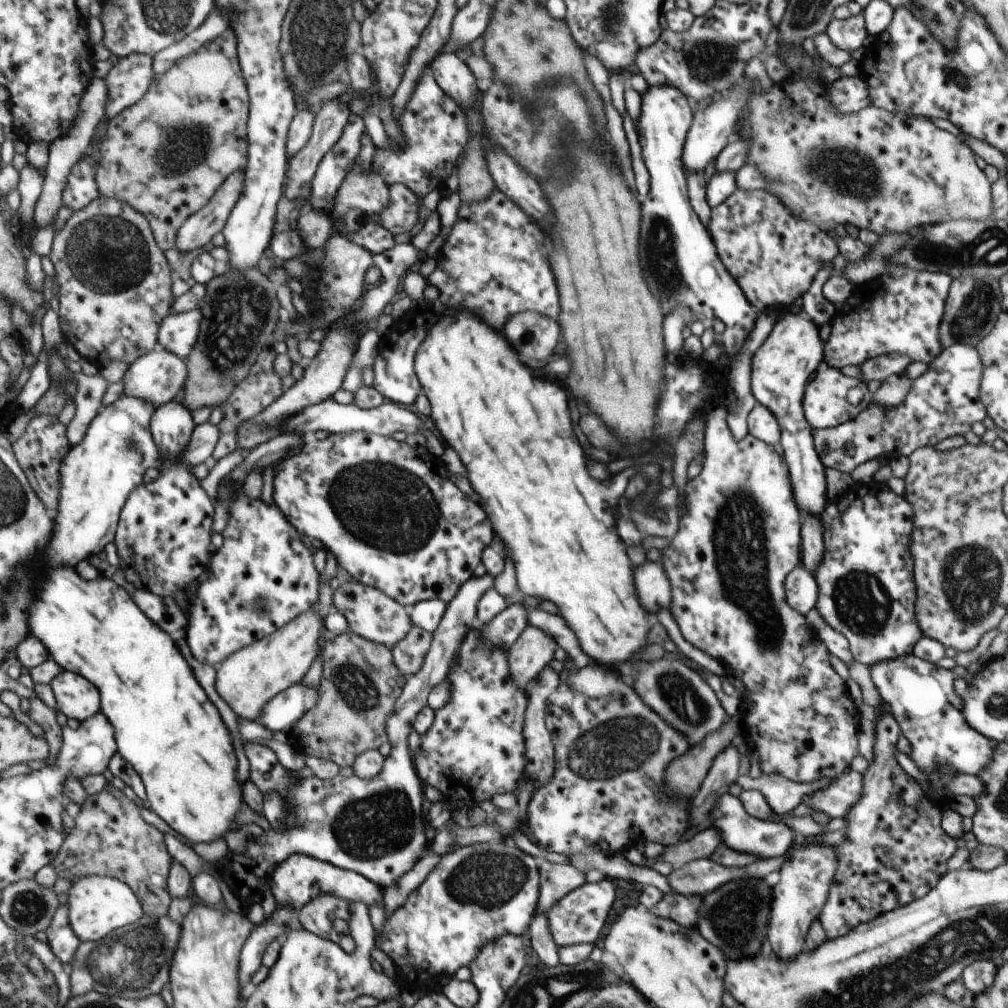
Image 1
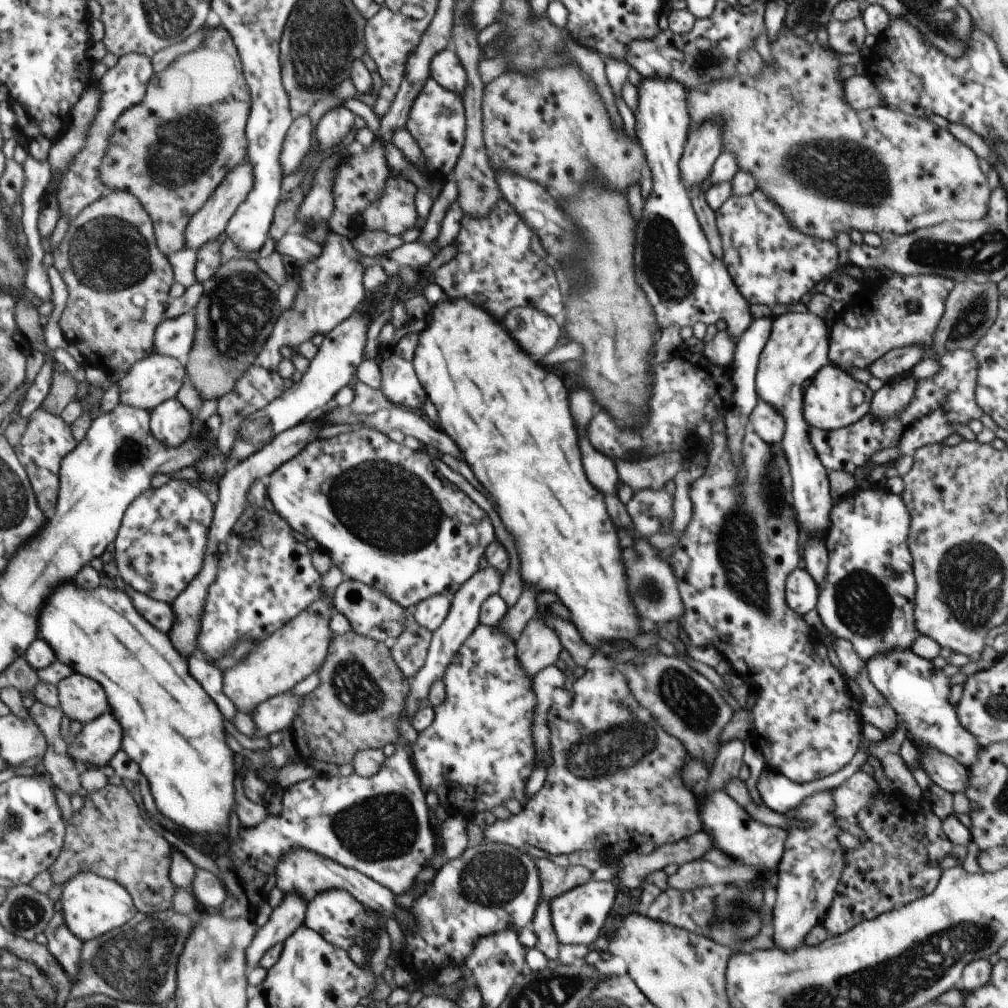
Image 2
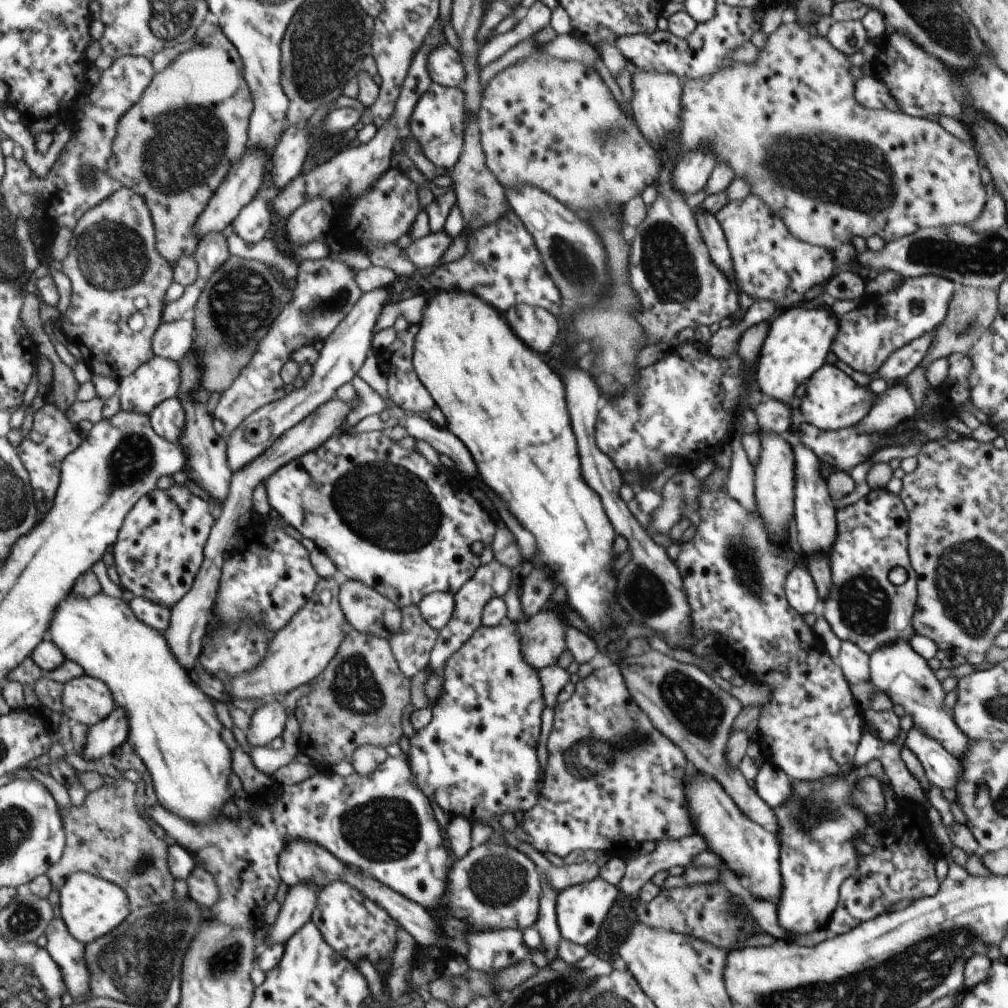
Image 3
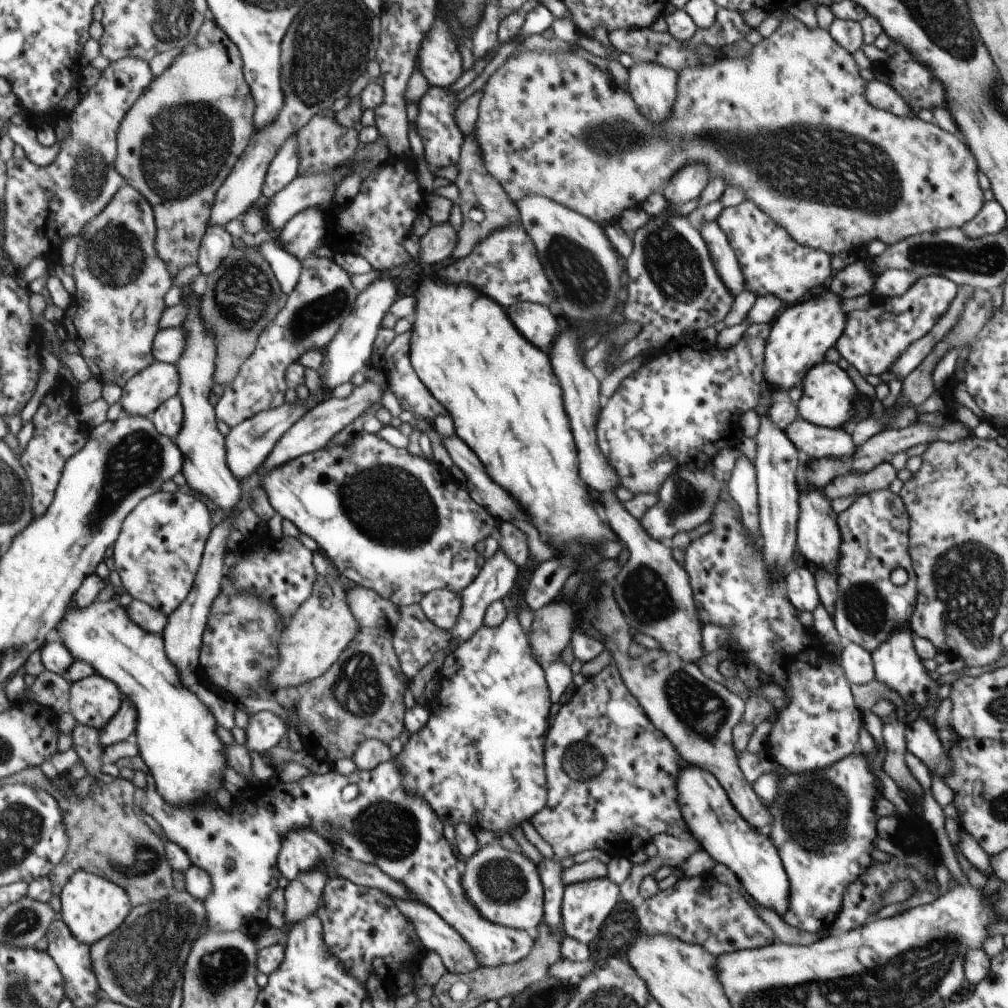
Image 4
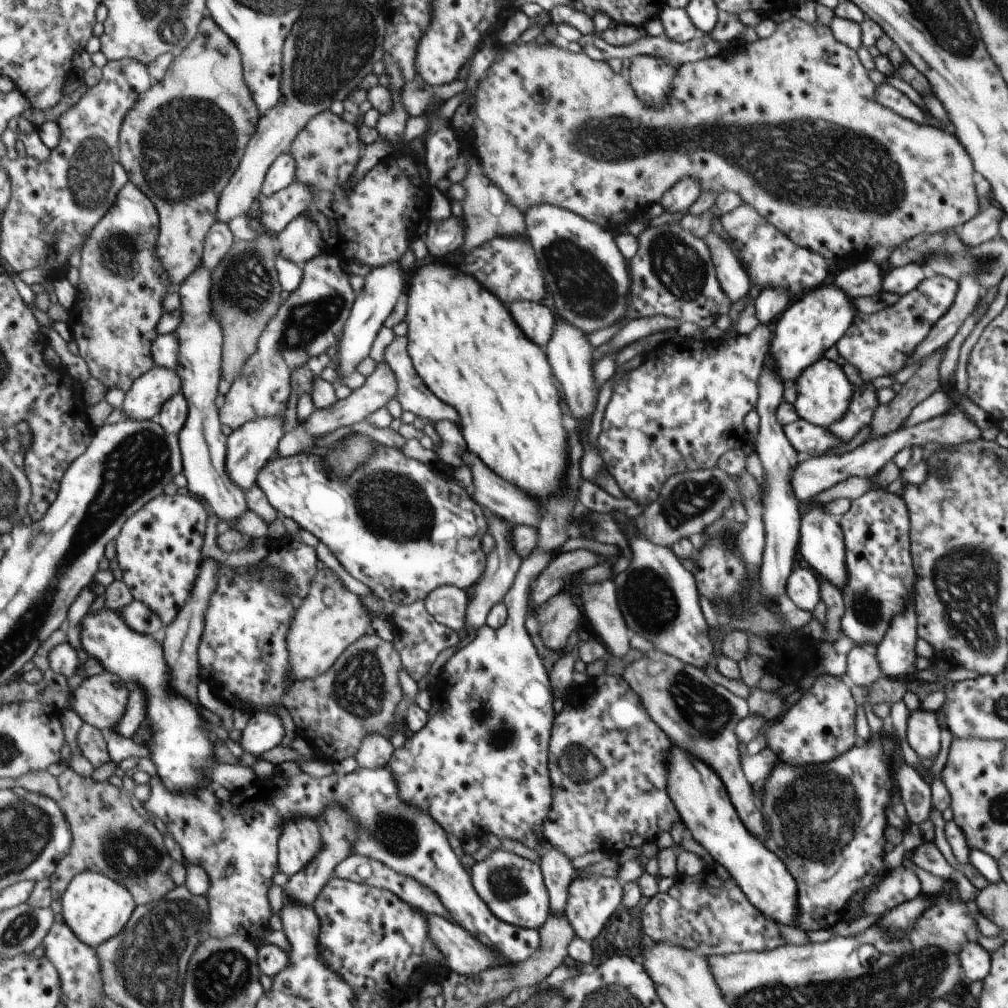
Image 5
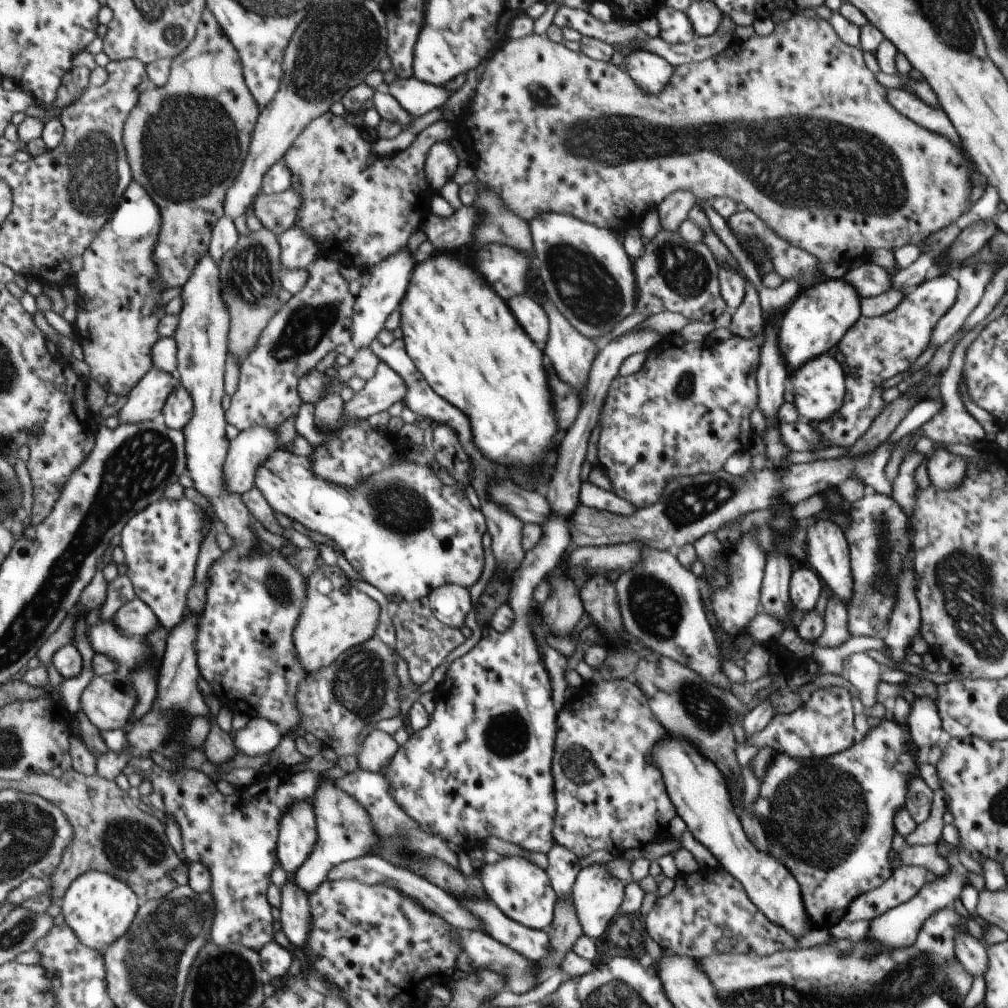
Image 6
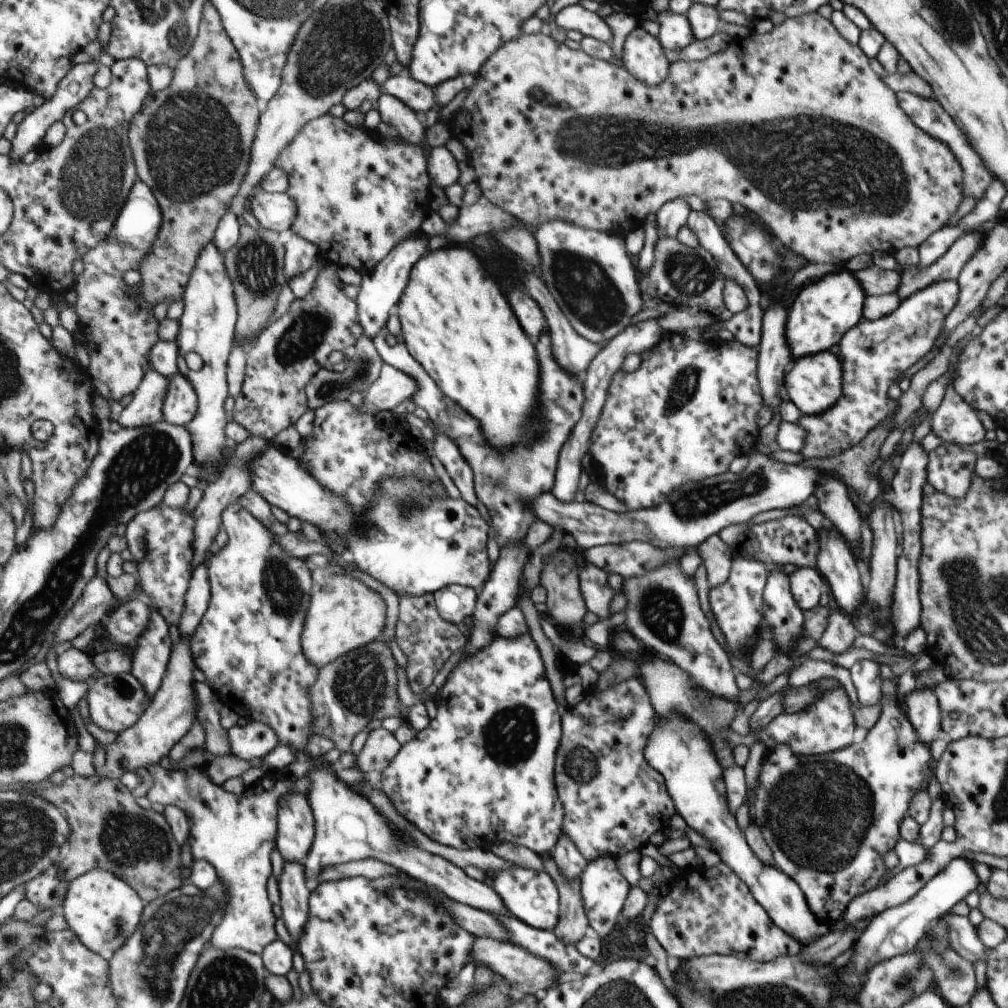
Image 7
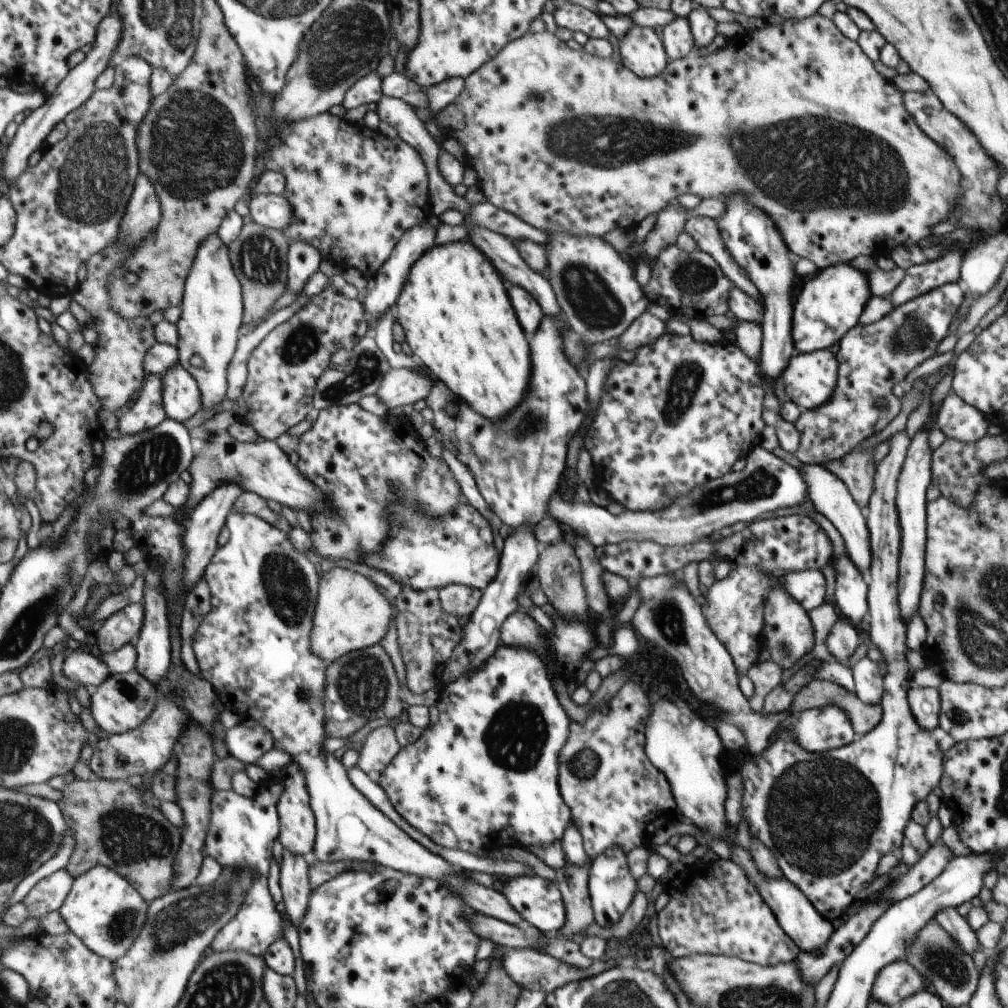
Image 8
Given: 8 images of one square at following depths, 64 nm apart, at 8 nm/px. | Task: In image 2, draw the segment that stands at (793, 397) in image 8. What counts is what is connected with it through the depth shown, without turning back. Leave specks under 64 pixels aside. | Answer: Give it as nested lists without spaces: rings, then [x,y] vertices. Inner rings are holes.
[[[832,364],[826,365],[817,373],[814,380],[810,382],[809,388],[806,389],[805,418],[809,421],[810,426],[825,431],[838,430],[861,421],[870,408],[870,398],[872,398],[872,390],[868,388],[868,385],[862,384],[861,381],[856,382],[854,378],[850,378],[848,374],[844,374],[840,368],[836,368]],[[852,390],[862,392],[860,404],[852,404],[852,400],[850,400]]]

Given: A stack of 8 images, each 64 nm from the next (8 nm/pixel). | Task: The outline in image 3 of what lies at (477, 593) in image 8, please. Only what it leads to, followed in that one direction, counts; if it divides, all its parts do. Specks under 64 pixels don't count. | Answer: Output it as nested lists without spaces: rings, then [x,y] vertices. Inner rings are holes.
[[[434,592],[419,602],[422,618],[434,630],[442,630],[451,621],[456,602],[450,592]]]

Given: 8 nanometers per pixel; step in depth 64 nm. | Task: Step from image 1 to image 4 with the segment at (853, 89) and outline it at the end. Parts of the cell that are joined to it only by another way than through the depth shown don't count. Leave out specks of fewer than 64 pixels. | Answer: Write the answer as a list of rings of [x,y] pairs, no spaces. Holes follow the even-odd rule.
[[[874,79],[872,82],[868,81],[864,96],[876,108],[893,111],[895,115],[915,116],[910,104],[892,86],[880,80]]]

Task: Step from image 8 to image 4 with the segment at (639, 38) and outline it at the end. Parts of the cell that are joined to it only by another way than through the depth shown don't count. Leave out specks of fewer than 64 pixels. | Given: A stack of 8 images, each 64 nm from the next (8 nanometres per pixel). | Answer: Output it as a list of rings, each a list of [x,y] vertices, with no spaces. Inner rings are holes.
[[[635,60],[628,69],[626,86],[650,122],[664,122],[672,116],[677,104],[678,74],[658,62]]]

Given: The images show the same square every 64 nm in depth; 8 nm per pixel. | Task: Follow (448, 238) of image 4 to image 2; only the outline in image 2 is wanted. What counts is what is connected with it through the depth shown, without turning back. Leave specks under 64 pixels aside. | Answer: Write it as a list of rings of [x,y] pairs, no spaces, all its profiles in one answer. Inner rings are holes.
[[[418,241],[404,243],[400,248],[395,248],[383,255],[362,255],[360,262],[364,268],[378,264],[392,278],[398,275],[398,266],[410,266],[417,271],[423,270],[423,266],[428,266],[439,252],[436,243],[436,241],[430,244],[420,244]]]

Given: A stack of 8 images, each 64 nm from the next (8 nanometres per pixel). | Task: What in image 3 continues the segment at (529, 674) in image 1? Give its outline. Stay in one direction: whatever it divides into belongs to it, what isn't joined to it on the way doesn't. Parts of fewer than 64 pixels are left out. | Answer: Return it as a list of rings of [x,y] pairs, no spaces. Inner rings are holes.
[[[536,612],[524,624],[519,624],[523,640],[523,653],[530,666],[540,672],[557,664],[560,654],[566,650],[564,624],[552,612]]]

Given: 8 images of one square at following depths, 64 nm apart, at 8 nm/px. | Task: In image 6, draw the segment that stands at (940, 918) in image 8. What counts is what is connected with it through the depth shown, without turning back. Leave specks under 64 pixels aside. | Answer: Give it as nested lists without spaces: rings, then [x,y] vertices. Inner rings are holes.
[[[962,922],[961,932],[954,938],[954,954],[956,959],[965,964],[966,970],[970,974],[982,976],[988,970],[987,949],[982,945],[979,939],[968,932],[968,926]]]

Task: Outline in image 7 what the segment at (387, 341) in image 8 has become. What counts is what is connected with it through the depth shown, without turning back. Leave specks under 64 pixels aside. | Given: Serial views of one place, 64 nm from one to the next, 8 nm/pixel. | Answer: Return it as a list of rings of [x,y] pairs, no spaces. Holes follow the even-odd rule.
[[[385,325],[373,338],[378,354],[382,356],[384,363],[402,370],[404,374],[412,375],[421,383],[421,389],[412,400],[418,408],[428,412],[428,420],[435,433],[446,434],[468,461],[468,466],[472,469],[474,476],[476,496],[488,508],[490,524],[498,532],[496,538],[498,546],[502,549],[508,544],[522,542],[528,532],[528,526],[534,522],[534,516],[526,502],[552,488],[558,452],[562,444],[568,440],[574,424],[580,422],[582,418],[582,407],[585,401],[582,379],[578,378],[576,382],[556,364],[556,360],[552,358],[552,350],[550,350],[550,336],[542,334],[542,338],[538,340],[538,350],[542,350],[542,402],[540,402],[542,424],[540,424],[540,430],[544,430],[544,440],[536,440],[536,442],[526,440],[510,454],[498,454],[492,450],[482,460],[480,446],[484,446],[484,438],[480,434],[478,422],[436,386],[433,378],[430,378],[423,366],[420,366],[420,363],[410,356],[410,352],[404,348],[404,345],[390,346],[386,340],[388,332]],[[482,462],[484,462],[484,468],[482,468]]]

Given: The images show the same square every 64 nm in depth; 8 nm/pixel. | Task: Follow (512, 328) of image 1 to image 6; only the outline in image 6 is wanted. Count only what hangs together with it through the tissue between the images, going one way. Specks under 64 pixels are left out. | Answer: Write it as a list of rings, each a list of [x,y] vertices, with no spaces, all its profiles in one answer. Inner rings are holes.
[[[530,296],[510,298],[508,302],[510,306],[514,306],[514,314],[518,314],[518,322],[526,326],[526,334],[530,334],[530,338],[534,338],[538,346],[544,346],[550,332],[550,320],[544,308],[538,302],[534,302]]]

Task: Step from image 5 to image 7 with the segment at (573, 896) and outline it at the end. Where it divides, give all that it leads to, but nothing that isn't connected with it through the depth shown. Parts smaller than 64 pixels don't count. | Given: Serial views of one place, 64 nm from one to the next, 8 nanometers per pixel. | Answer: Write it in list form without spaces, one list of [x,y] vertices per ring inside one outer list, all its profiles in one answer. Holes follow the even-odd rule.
[[[611,855],[598,857],[594,861],[589,861],[580,875],[580,892],[584,896],[584,906],[586,906],[586,916],[590,924],[590,933],[603,938],[614,928],[616,924],[616,916],[620,914],[620,910],[624,910],[629,895],[636,892],[632,886],[628,886],[626,878],[622,876],[622,872],[616,866],[616,858]]]

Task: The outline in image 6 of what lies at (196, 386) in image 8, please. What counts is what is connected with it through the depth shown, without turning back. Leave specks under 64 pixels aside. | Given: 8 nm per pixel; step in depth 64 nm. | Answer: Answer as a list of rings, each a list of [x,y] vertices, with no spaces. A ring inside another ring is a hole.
[[[182,382],[182,386],[177,388],[176,392],[170,396],[163,416],[166,418],[170,428],[185,430],[190,422],[193,421],[195,409],[194,394],[190,394],[186,384]]]

